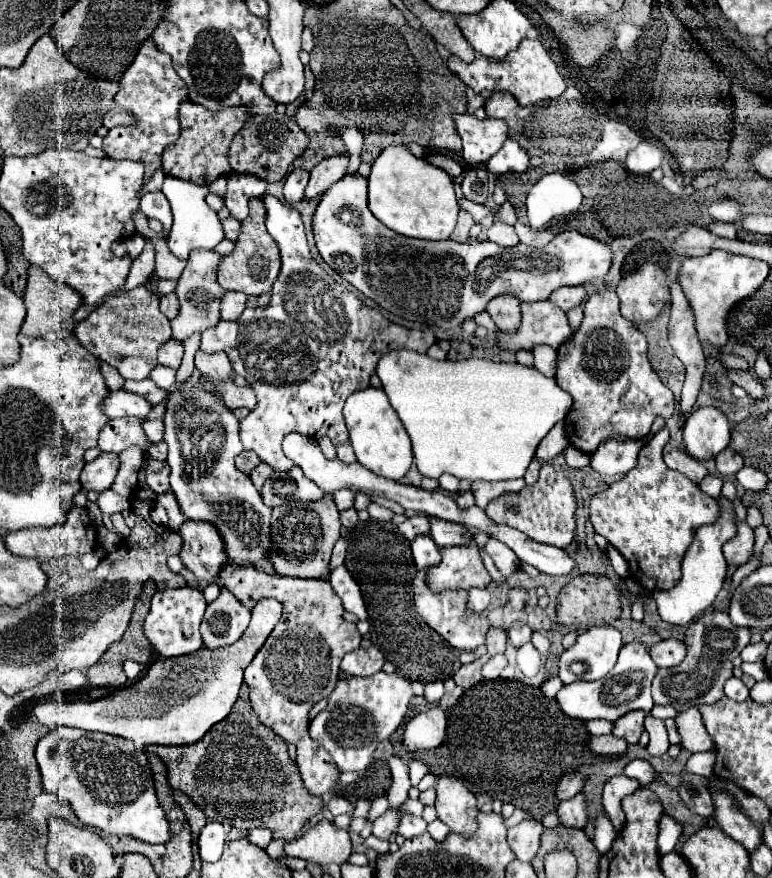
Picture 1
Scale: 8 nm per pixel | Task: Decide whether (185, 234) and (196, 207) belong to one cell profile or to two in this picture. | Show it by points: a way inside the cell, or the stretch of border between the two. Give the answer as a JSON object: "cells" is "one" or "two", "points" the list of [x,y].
{"cells":"one","points":[[189,221]]}

